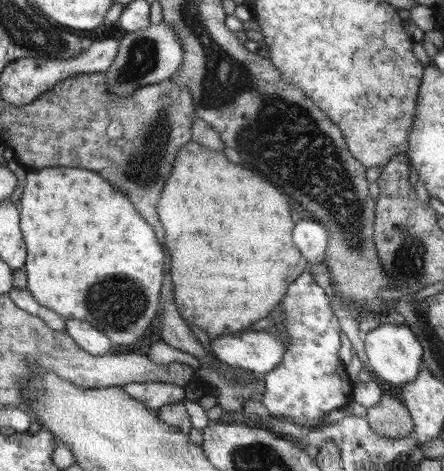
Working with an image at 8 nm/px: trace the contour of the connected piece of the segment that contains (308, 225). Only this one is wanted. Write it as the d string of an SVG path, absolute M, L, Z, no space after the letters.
M314 218L301 219L294 228L294 241L308 262L323 262L328 247L328 231L322 223Z

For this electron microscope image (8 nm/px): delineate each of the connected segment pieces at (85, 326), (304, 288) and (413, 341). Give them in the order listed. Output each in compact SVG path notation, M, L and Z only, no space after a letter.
M74 318L66 320L66 332L85 351L96 356L108 354L108 350L113 347L110 338L102 330L94 328L86 320L74 320Z
M310 270L293 284L281 302L284 312L281 322L291 338L290 345L286 346L282 362L263 375L266 389L261 402L274 417L285 418L300 426L320 428L324 426L320 422L324 422L332 410L344 408L350 402L352 384L338 358L342 336L338 318L330 310L328 296L314 282Z
M380 324L372 331L362 334L364 352L368 357L370 370L380 380L391 384L397 389L414 382L423 367L423 345L415 331L406 324Z

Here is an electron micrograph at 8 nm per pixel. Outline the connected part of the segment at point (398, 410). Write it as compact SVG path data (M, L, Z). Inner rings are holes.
M382 394L380 402L368 408L368 425L380 435L392 439L406 438L414 434L414 422L404 403L389 394Z

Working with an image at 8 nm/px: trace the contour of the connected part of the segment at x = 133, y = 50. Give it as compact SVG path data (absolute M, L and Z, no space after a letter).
M164 22L159 25L152 24L140 32L126 33L120 39L120 48L115 61L104 72L108 94L112 94L112 97L126 98L143 86L168 81L178 72L184 57L182 41L176 36L178 33L174 27Z

